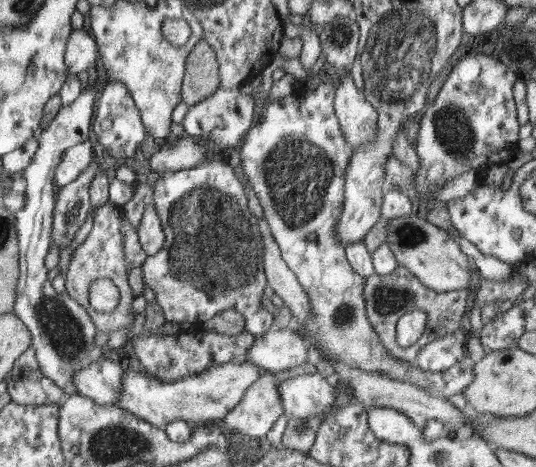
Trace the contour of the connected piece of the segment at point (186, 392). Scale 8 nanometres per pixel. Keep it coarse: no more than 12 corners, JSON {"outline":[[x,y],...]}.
{"outline":[[207,366],[121,376],[117,407],[161,429],[221,423],[264,370]]}

